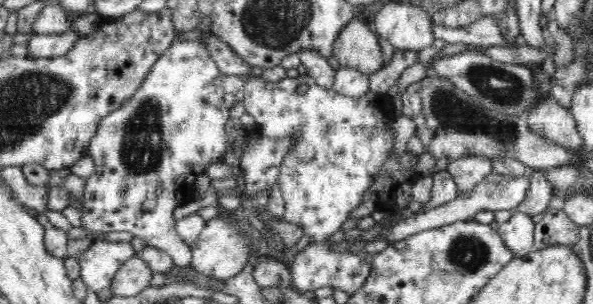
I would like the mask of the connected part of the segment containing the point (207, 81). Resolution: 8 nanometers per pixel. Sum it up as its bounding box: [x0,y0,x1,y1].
[81,39,229,267]

